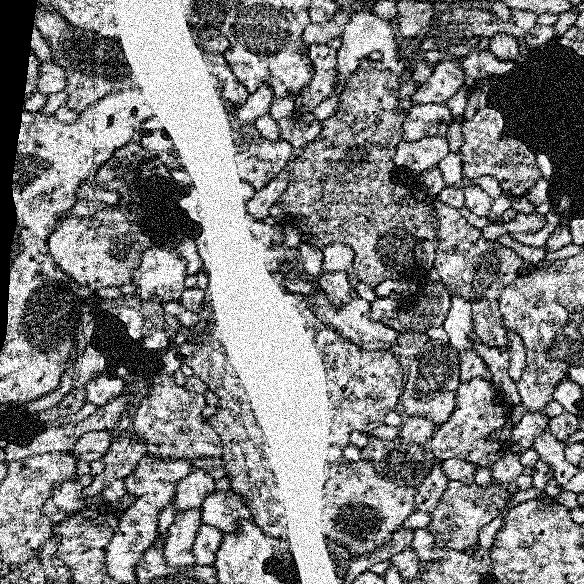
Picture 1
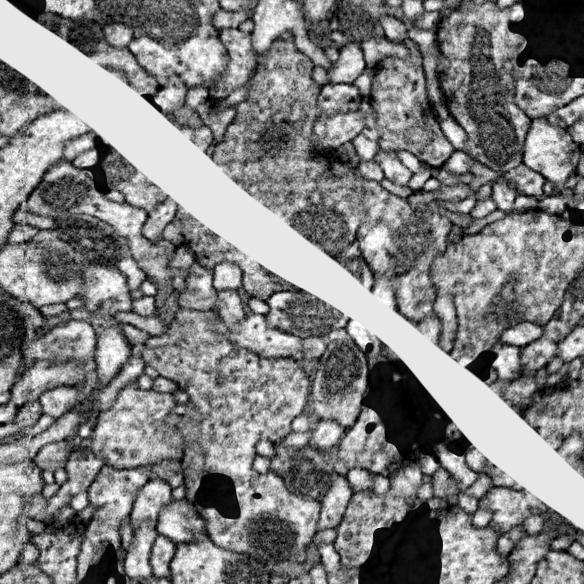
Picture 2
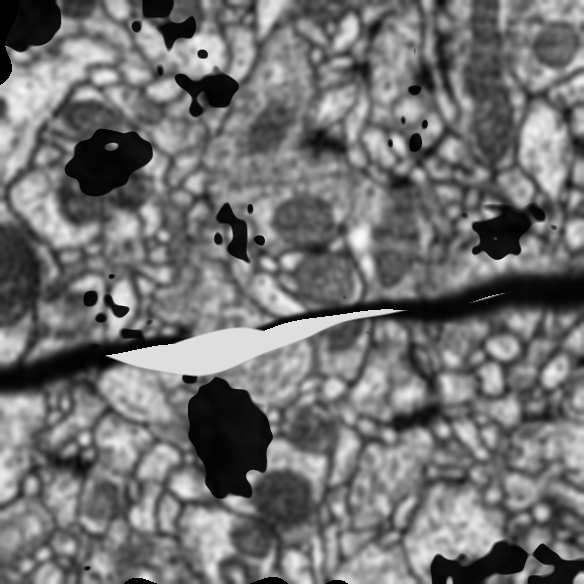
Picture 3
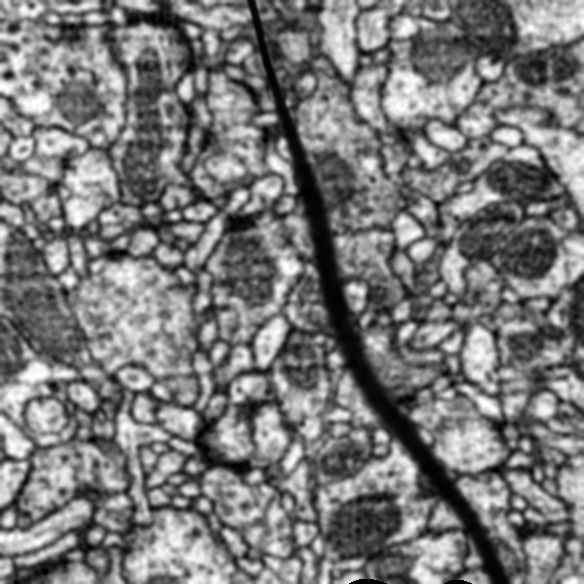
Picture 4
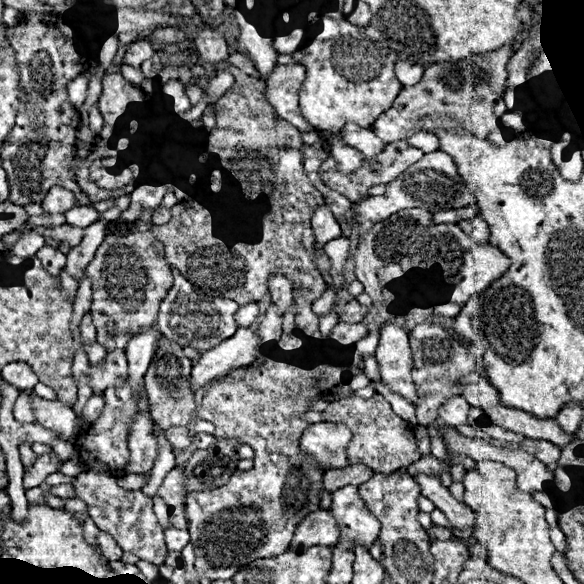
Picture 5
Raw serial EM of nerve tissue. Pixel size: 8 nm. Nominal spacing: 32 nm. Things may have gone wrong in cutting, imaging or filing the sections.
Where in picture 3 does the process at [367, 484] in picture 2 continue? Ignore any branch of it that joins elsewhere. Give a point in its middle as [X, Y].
[368, 428]

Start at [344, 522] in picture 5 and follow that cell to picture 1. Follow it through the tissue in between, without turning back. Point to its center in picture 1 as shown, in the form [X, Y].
[190, 492]

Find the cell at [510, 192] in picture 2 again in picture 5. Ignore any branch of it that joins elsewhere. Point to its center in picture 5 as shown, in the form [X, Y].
[29, 244]

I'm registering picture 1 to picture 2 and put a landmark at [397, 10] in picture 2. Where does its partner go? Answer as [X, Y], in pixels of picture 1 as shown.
[508, 26]

